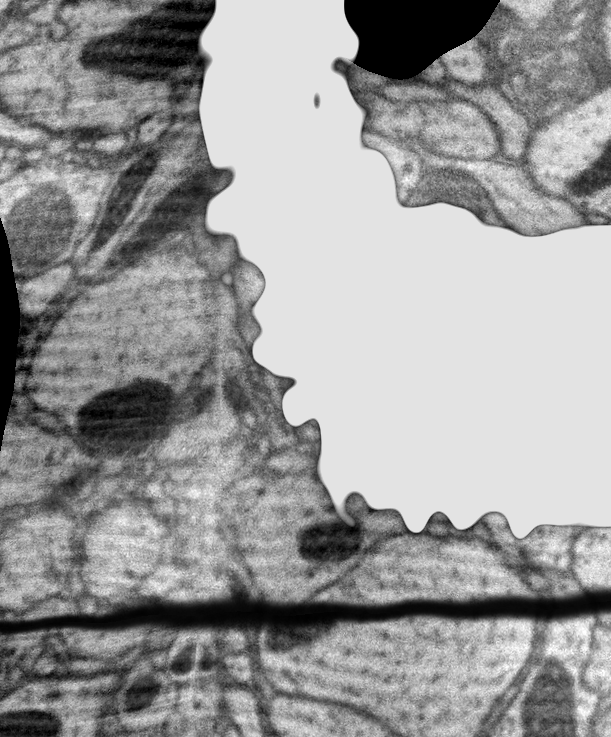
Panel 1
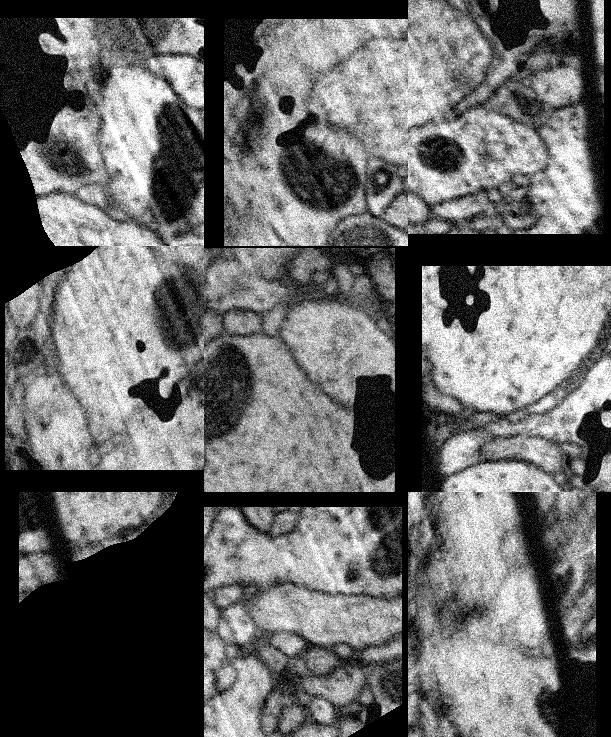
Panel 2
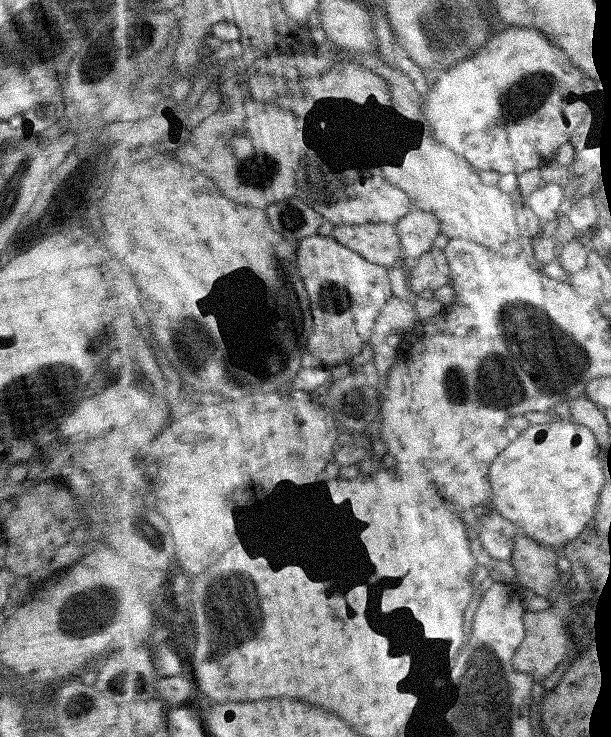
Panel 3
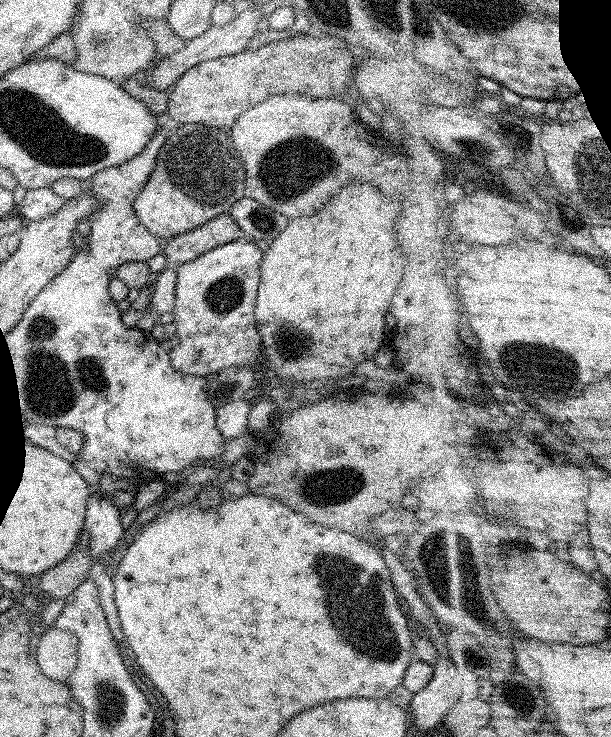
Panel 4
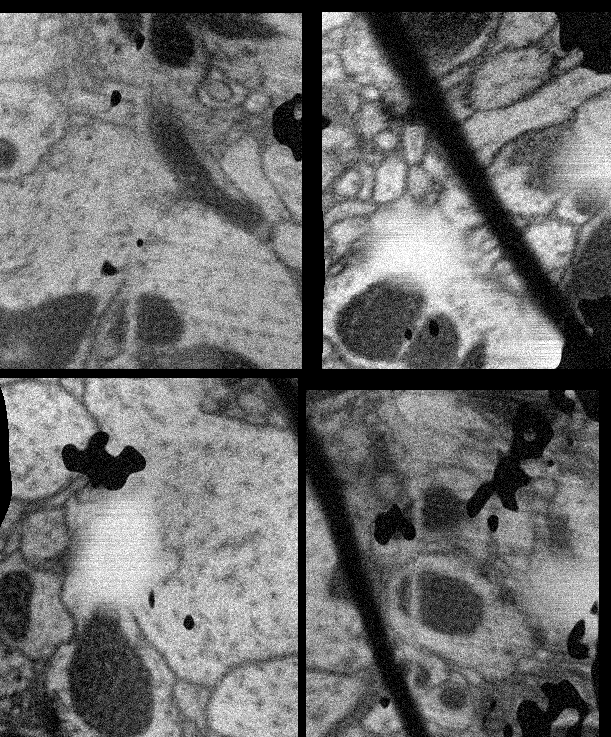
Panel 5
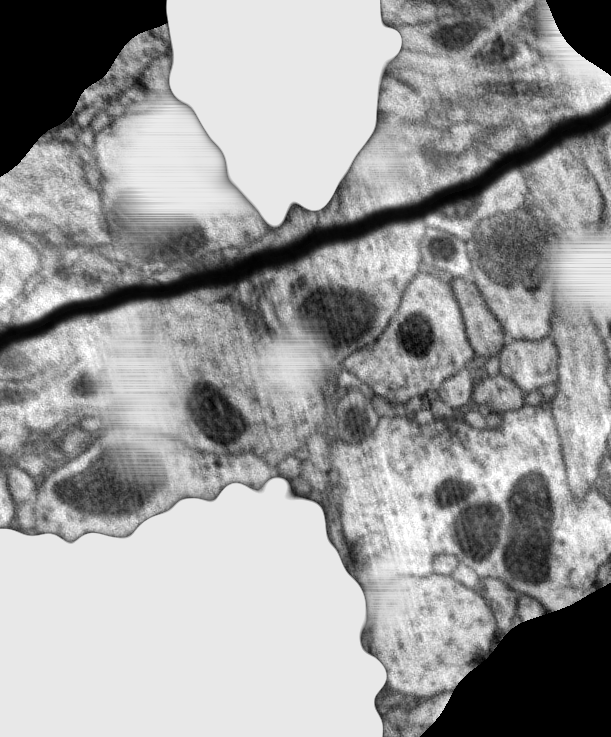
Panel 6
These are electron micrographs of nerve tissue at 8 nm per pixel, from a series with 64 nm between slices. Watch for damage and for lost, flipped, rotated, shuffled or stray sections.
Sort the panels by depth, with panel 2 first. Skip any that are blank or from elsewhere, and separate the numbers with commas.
2, 4, 6, 1, 3, 5

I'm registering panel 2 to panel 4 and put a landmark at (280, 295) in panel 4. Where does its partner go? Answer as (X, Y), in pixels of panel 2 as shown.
(416, 102)

